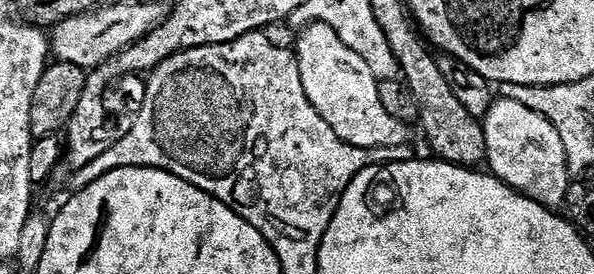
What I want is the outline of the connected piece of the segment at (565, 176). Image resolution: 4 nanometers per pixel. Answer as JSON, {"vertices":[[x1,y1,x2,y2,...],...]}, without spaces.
{"vertices":[[502,97,491,104,489,113,482,119,485,133,485,160,490,174,500,179,506,187,512,187,525,197,537,201,542,207,559,209,566,204,567,191,573,182,573,172,567,165,565,145,561,145,561,133,541,113]]}

